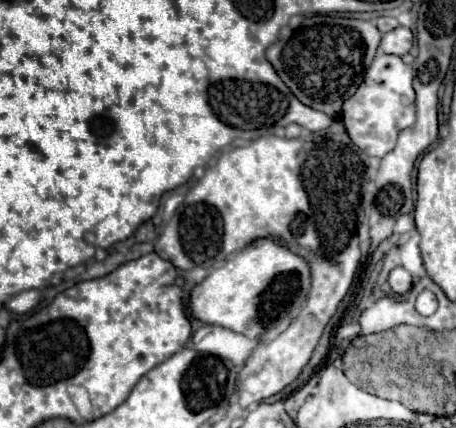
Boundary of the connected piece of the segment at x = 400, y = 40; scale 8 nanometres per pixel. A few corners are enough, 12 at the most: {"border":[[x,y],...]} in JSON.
{"border":[[405,26],[383,34],[381,50],[403,56],[413,46],[413,32]]}

